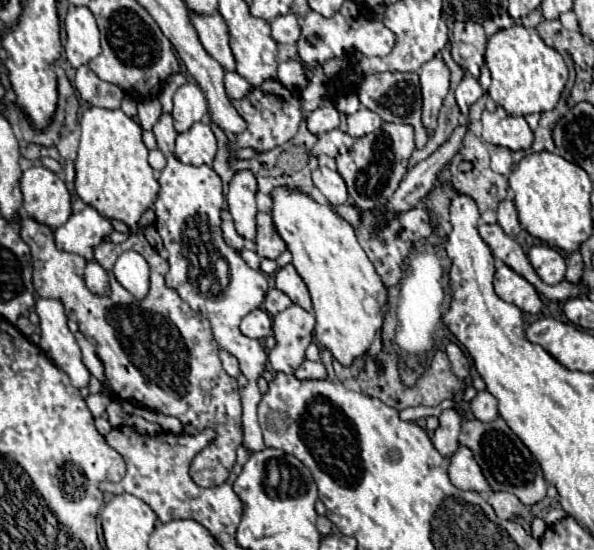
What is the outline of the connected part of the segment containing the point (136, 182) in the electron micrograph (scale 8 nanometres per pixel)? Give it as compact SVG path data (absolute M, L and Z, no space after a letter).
M90 107L80 119L82 137L76 157L76 193L100 215L136 225L142 213L156 201L160 185L148 165L148 149L142 143L140 125L124 111Z

